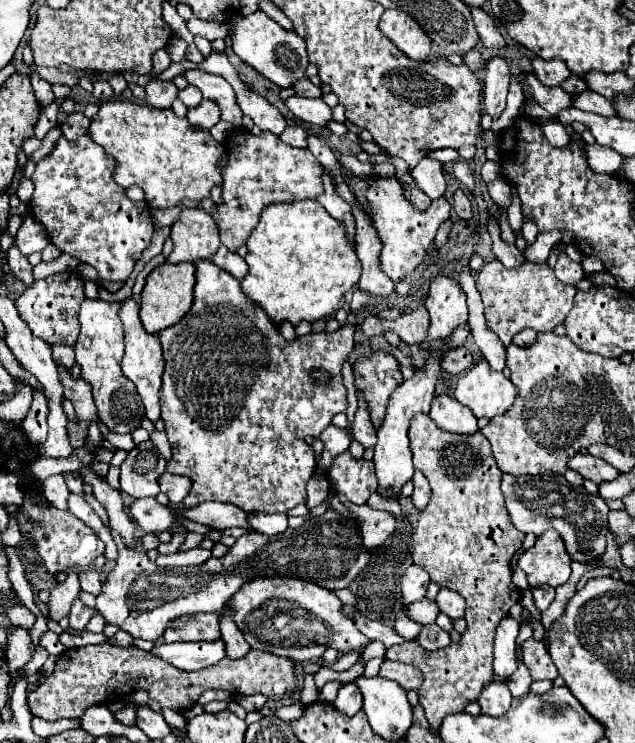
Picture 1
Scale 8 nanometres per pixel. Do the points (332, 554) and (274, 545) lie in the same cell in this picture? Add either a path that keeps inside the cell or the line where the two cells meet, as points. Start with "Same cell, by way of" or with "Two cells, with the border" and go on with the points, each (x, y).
Same cell, by way of (302, 554)

